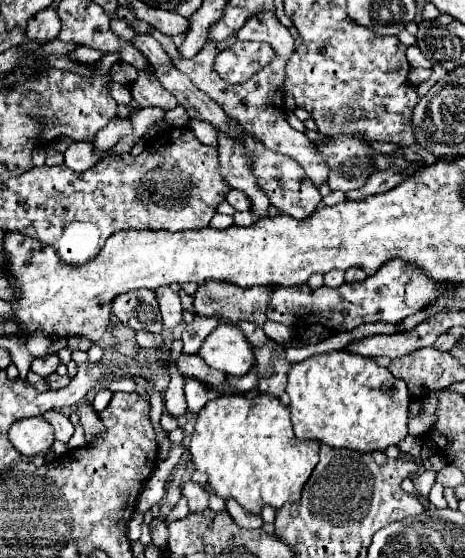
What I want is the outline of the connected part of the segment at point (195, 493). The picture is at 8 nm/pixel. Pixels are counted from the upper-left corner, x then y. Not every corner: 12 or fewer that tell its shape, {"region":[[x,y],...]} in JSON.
{"region":[[184,482],[182,494],[188,508],[208,508],[208,492],[198,482]]}

